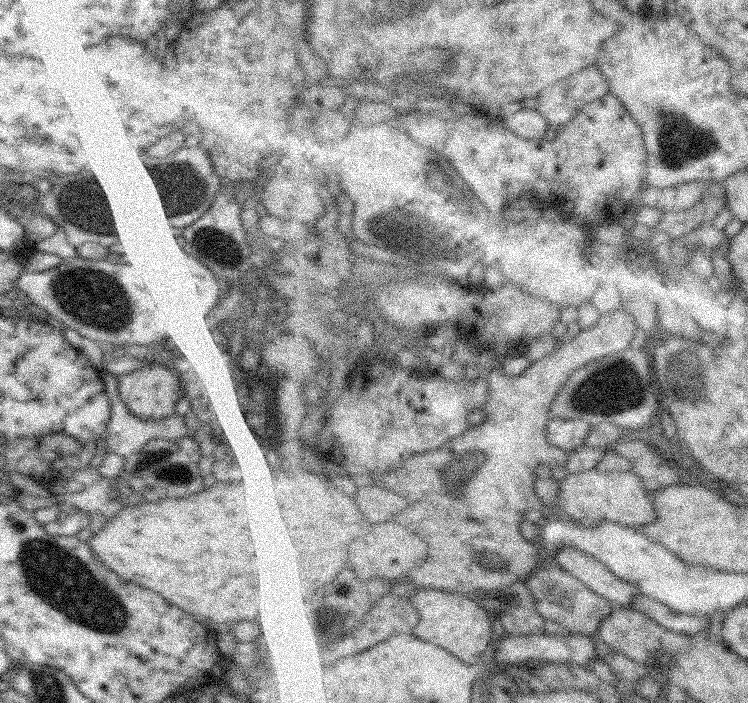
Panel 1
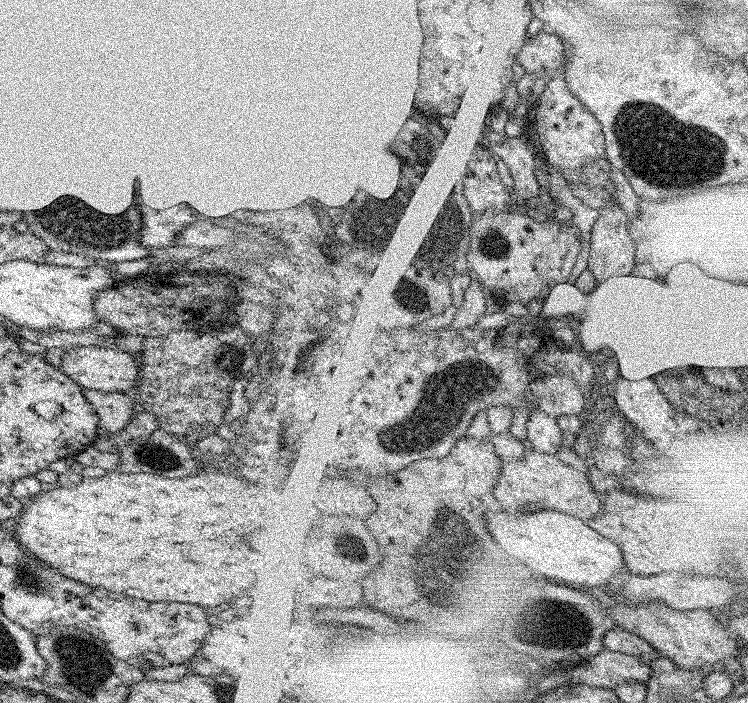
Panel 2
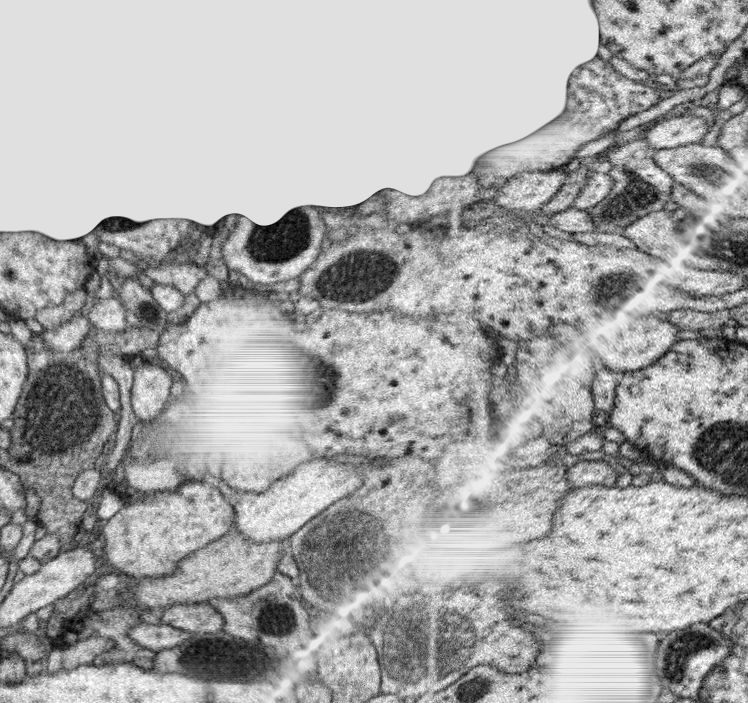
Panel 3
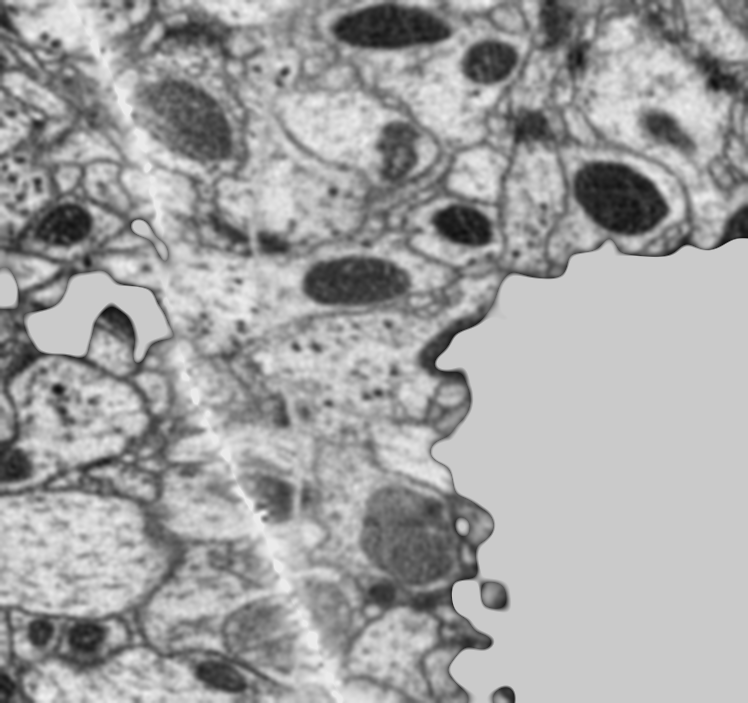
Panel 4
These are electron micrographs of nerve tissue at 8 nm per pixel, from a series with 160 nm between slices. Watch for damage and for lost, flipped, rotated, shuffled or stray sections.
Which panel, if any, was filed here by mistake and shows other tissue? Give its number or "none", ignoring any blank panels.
none

